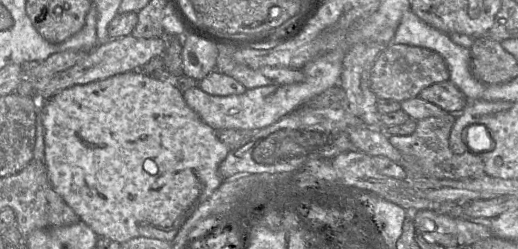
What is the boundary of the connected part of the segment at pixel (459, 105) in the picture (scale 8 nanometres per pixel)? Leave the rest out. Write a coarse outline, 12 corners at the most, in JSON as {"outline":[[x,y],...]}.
{"outline":[[451,81],[430,85],[419,96],[451,114],[470,102]]}

